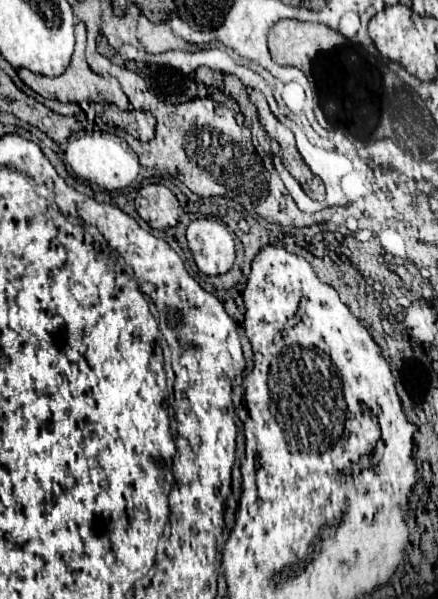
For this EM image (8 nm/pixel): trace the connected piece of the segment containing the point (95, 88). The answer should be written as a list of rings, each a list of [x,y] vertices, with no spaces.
[[[77,24],[75,26],[75,38],[77,38],[77,44],[75,44],[75,52],[73,52],[73,58],[67,67],[67,70],[57,76],[57,78],[49,78],[49,76],[41,76],[41,74],[33,74],[25,68],[19,68],[17,74],[19,78],[33,90],[37,92],[39,96],[43,98],[49,98],[49,100],[59,100],[59,102],[83,102],[83,100],[89,100],[89,102],[113,102],[117,104],[121,110],[129,110],[129,100],[125,96],[125,92],[121,90],[121,86],[117,84],[115,78],[103,78],[95,72],[91,72],[91,68],[87,66],[85,62],[85,26],[83,24]]]

